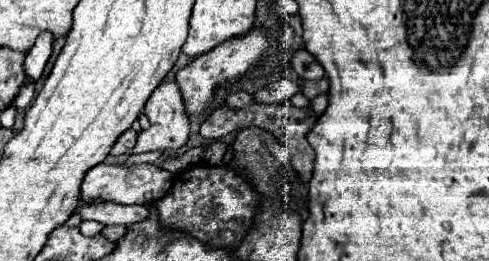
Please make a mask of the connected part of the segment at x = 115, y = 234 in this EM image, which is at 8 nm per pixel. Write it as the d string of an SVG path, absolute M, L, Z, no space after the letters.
M106 226L106 228L102 230L102 234L104 234L106 238L110 238L112 242L116 242L116 240L120 240L122 236L128 234L128 226Z

